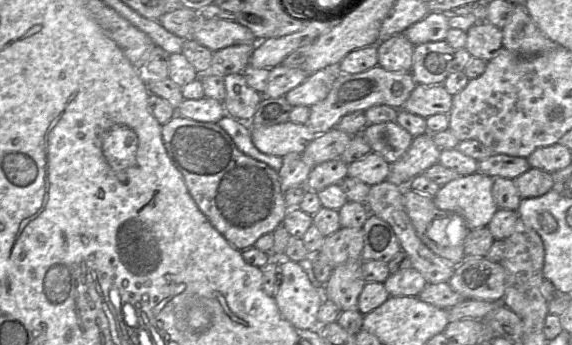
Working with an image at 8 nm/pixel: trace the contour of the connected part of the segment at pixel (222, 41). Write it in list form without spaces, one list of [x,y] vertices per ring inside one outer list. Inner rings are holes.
[[[199,18],[191,39],[213,52],[231,45],[256,45],[258,42],[249,28],[236,21],[204,18]]]

